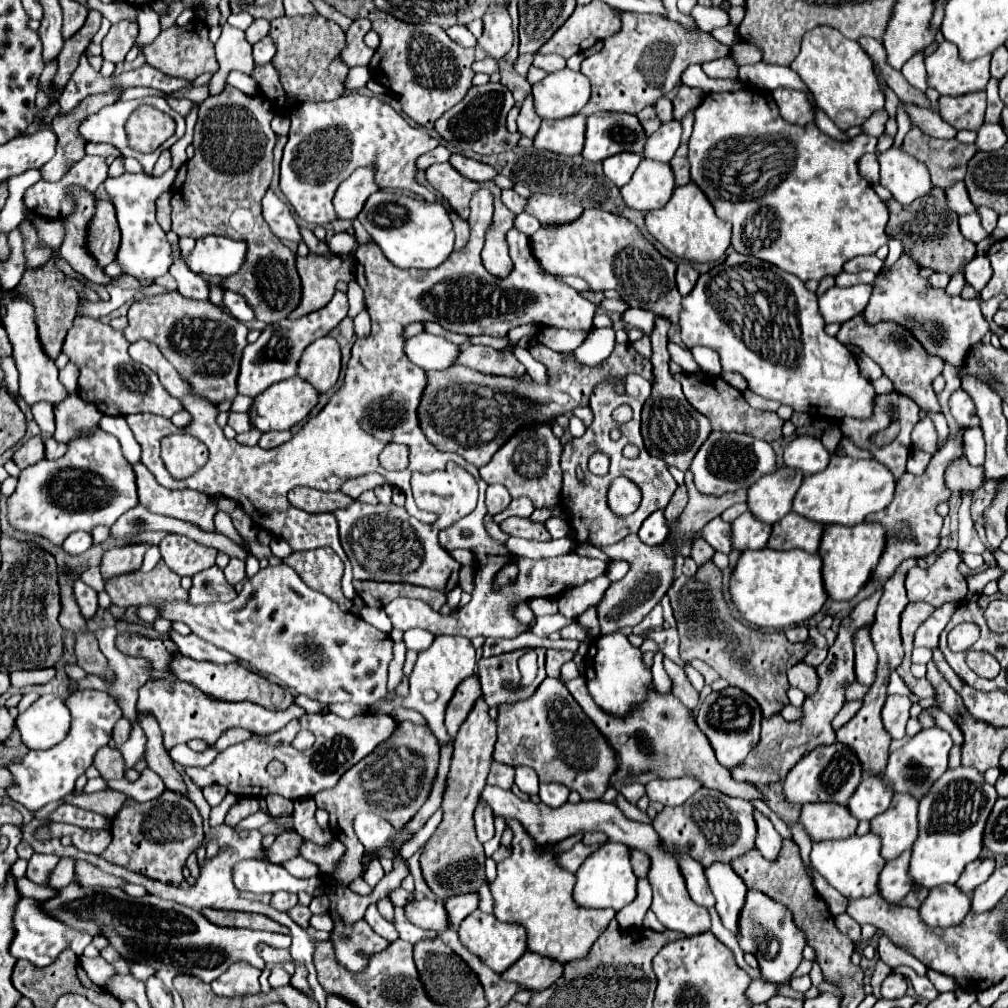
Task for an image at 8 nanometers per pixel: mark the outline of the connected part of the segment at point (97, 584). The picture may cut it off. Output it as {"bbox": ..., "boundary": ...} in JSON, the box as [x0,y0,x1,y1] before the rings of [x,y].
{"bbox":[82,566,105,592],"boundary":[[[94,566],[88,568],[84,574],[82,574],[82,582],[86,582],[90,588],[94,588],[96,592],[101,592],[105,589],[103,580],[100,580],[100,568]]]}

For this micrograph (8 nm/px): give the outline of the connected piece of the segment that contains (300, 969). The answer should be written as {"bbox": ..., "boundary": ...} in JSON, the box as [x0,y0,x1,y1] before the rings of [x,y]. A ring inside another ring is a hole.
{"bbox":[290,964,312,996],"boundary":[[[300,964],[296,966],[296,972],[294,972],[290,984],[292,984],[296,990],[304,992],[306,996],[312,996],[312,990],[310,990],[310,984],[308,984],[308,970],[306,970],[304,966],[300,966]]]}

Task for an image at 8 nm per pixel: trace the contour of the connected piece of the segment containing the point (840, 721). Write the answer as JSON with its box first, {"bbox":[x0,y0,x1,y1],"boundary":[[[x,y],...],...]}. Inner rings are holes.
{"bbox":[832,700,862,730],"boundary":[[[854,700],[854,702],[846,702],[844,706],[842,706],[842,710],[838,712],[838,716],[834,718],[834,722],[832,722],[832,726],[834,726],[834,730],[838,730],[838,728],[842,728],[848,720],[852,720],[854,716],[856,716],[856,712],[860,710],[860,706],[862,706],[862,700]]]}

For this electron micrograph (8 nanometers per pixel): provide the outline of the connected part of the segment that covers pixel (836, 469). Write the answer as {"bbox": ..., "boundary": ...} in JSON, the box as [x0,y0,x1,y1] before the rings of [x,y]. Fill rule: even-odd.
{"bbox":[794,456,896,524],"boundary":[[[834,456],[824,472],[808,474],[802,480],[802,486],[794,498],[794,512],[822,524],[860,524],[868,514],[880,512],[886,508],[896,490],[896,480],[892,472],[878,460],[854,460],[850,456]]]}

